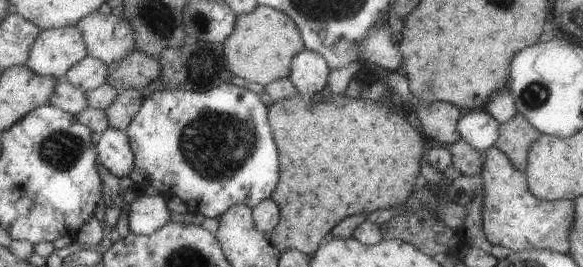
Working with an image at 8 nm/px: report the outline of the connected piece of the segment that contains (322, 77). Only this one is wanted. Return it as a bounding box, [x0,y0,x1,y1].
[288,48,330,98]

